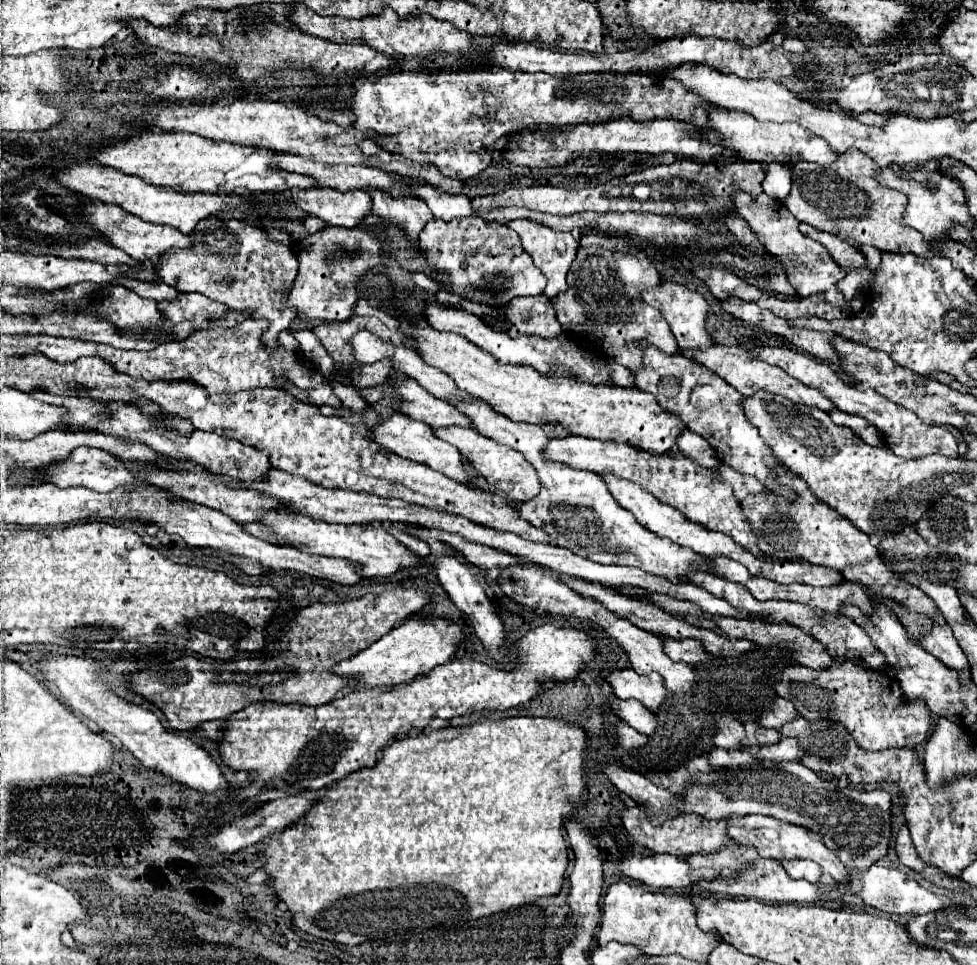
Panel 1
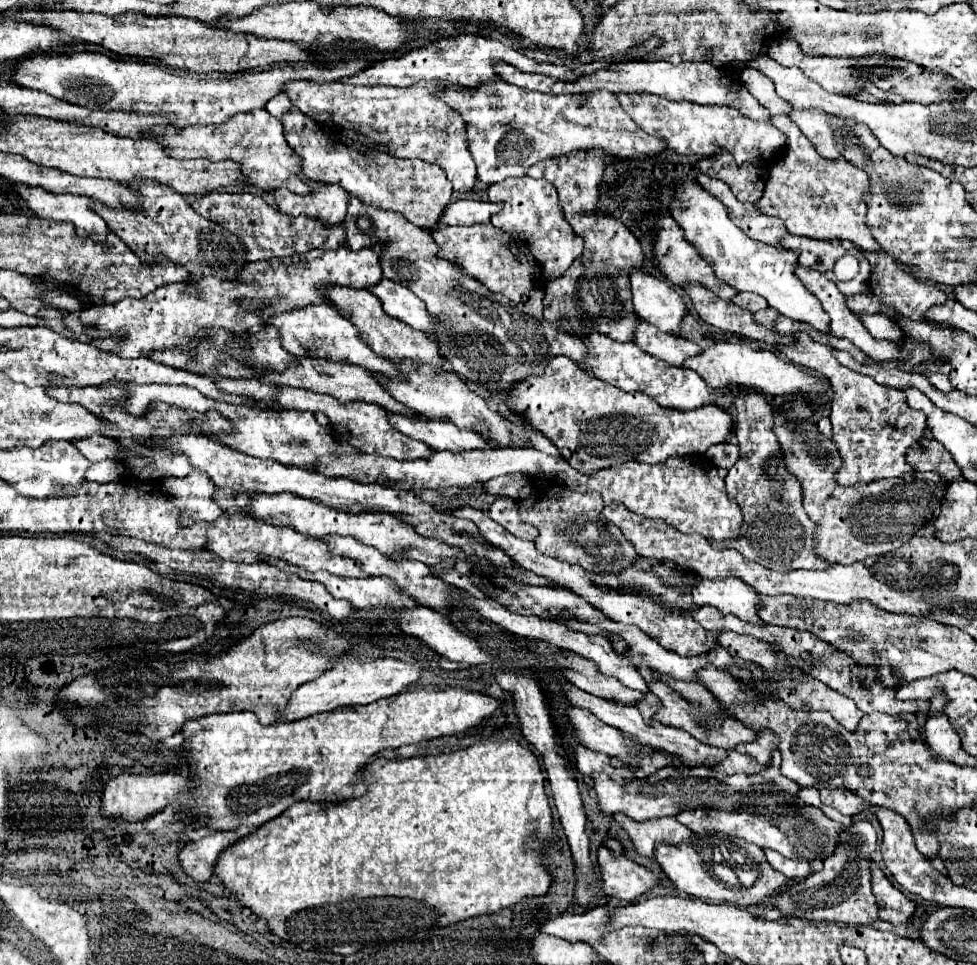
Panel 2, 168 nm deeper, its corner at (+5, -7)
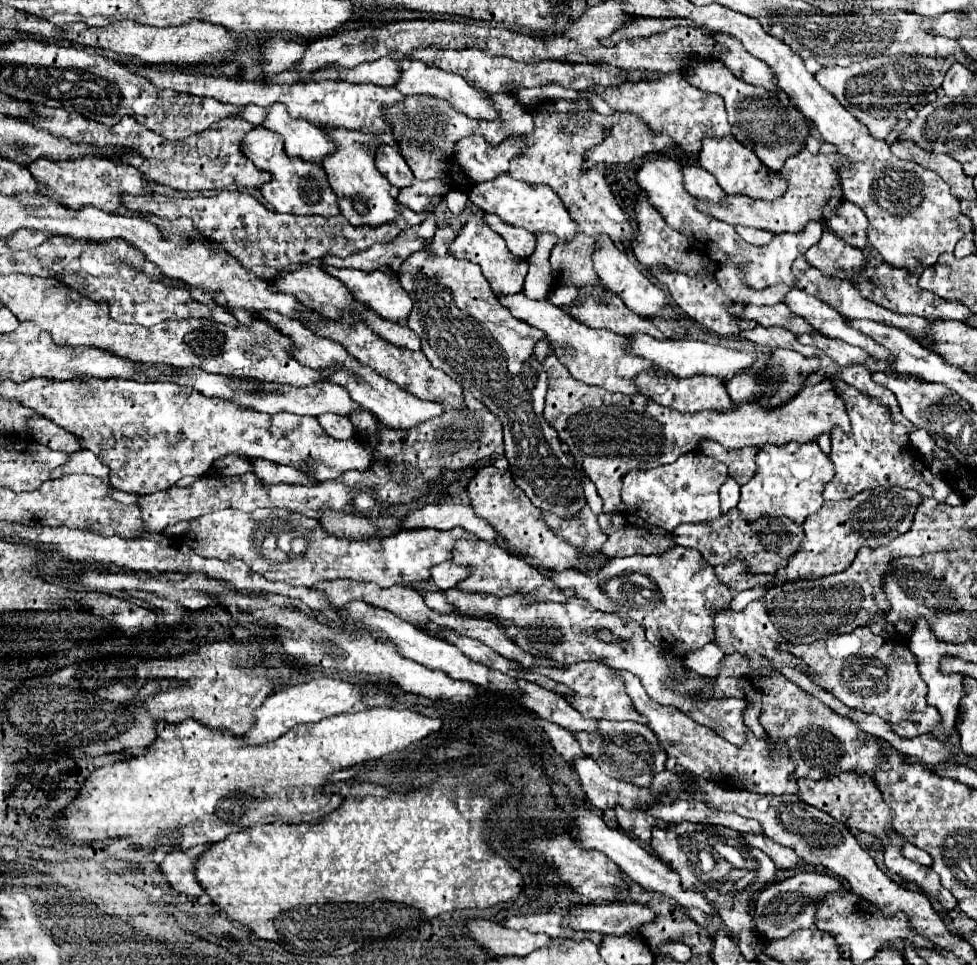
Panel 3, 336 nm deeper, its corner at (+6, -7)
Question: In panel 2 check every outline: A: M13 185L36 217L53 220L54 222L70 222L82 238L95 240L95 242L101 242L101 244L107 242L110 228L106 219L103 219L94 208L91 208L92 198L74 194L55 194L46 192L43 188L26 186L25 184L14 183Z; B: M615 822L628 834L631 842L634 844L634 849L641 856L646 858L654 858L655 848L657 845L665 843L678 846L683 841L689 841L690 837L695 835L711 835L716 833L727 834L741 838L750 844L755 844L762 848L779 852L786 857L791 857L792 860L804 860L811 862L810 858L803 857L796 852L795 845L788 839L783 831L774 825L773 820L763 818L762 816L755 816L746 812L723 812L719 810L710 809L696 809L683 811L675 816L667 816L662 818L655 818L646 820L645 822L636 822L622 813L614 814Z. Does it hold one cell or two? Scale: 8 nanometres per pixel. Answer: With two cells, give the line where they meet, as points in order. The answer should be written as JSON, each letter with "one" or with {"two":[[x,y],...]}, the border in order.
{"A":"one","B":{"two":[[674,817],[687,825],[696,834]]}}

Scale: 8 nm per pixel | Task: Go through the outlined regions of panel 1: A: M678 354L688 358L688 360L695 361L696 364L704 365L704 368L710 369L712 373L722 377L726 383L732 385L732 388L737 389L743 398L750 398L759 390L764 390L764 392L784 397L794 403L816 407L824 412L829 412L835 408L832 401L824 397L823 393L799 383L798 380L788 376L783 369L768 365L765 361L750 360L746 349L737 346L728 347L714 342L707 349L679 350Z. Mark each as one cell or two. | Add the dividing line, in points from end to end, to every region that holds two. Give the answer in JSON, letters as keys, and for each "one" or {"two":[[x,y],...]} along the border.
{"A":"one"}

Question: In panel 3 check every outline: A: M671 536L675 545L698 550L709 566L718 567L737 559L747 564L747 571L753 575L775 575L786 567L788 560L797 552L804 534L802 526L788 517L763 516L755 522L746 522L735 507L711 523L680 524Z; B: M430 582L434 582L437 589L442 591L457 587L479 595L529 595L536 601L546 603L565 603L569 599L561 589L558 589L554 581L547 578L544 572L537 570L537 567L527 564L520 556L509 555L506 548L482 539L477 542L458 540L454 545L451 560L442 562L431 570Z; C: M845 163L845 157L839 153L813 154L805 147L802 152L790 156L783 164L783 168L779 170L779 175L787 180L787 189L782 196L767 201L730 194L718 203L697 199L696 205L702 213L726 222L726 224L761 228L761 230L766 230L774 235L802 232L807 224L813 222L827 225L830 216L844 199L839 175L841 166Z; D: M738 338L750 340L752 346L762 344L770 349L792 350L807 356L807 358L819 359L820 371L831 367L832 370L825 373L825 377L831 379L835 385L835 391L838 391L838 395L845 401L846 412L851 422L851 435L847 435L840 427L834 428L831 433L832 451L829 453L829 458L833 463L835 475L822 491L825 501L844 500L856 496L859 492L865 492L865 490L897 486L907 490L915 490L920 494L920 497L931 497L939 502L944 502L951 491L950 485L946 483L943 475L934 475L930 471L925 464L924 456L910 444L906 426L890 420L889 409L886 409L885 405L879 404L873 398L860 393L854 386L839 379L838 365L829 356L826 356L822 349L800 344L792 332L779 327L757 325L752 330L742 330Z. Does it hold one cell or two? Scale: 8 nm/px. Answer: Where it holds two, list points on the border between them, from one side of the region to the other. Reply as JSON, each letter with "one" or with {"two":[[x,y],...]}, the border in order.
{"A":"one","B":{"two":[[450,560],[455,563],[465,564],[469,568],[469,574],[457,586]]},"C":"one","D":"one"}

